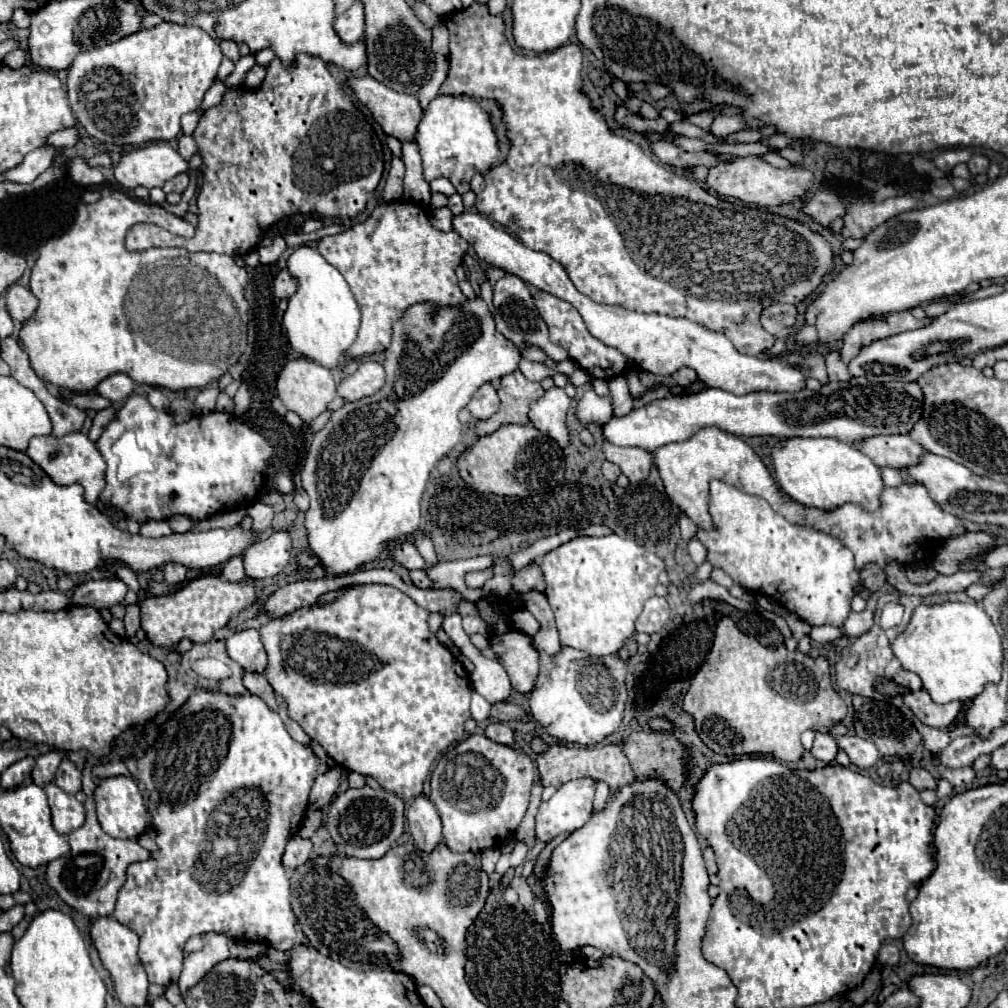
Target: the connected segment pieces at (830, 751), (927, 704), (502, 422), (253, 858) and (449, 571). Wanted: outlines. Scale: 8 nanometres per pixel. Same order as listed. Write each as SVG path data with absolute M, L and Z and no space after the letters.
M817 734L815 742L813 742L813 748L811 748L811 754L817 760L821 760L821 762L831 764L835 760L835 756L837 756L837 742L835 742L835 738L829 736L829 734Z
M927 690L905 694L905 704L913 710L913 714L923 724L933 726L933 728L947 728L961 710L961 702L949 702L943 706L935 704Z
M515 370L511 376L501 378L497 394L501 398L501 410L491 416L491 420L481 420L475 426L477 436L489 436L507 424L529 424L529 406L539 400L545 390L539 382L531 382Z
M195 690L187 704L175 714L165 726L163 734L157 738L157 742L147 750L145 758L141 760L127 760L125 762L131 774L139 780L139 790L143 792L147 806L151 808L153 814L153 828L157 832L155 842L159 844L157 852L151 852L149 860L145 862L135 862L127 868L127 880L121 886L117 894L117 906L113 912L113 918L121 922L123 926L131 928L139 936L139 960L149 976L151 984L161 984L169 986L179 978L179 972L183 968L183 944L199 934L199 932L227 932L227 936L235 940L253 940L253 942L263 942L271 948L277 950L291 950L297 944L305 942L303 930L297 926L297 918L291 910L291 884L289 884L289 874L281 864L283 848L291 836L297 834L299 826L303 824L305 810L307 810L307 800L311 786L317 778L317 756L313 754L311 748L303 748L303 744L295 742L289 732L285 730L281 718L277 712L273 712L263 700L259 700L253 694L241 694L241 696L229 696L223 692L211 692L211 690Z
M475 556L469 560L457 560L457 562L439 562L435 566L427 568L427 578L431 580L431 588L453 588L458 591L465 600L476 603L486 594L483 589L470 589L463 582L465 574L471 570L487 570L493 564L493 556Z

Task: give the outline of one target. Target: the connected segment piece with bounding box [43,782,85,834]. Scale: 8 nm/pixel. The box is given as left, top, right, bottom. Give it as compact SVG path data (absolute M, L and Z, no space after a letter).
M55 782L47 784L43 790L49 798L51 812L53 812L53 826L55 826L57 832L69 834L69 832L83 826L85 806L73 794L63 792Z

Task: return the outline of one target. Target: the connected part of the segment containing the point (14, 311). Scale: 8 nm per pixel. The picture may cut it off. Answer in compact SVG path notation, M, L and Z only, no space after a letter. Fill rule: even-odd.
M13 284L7 290L7 310L21 324L25 324L35 314L37 304L39 304L39 300L33 296L33 292L29 288L23 288L19 284Z

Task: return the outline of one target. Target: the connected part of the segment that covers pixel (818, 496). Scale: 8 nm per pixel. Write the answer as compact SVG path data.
M787 438L771 448L771 462L779 486L805 506L831 510L853 502L863 504L869 512L879 508L879 492L885 488L879 466L847 442L837 438Z

